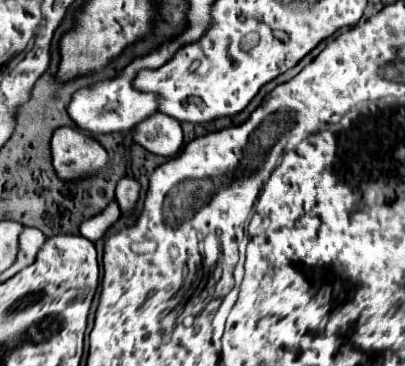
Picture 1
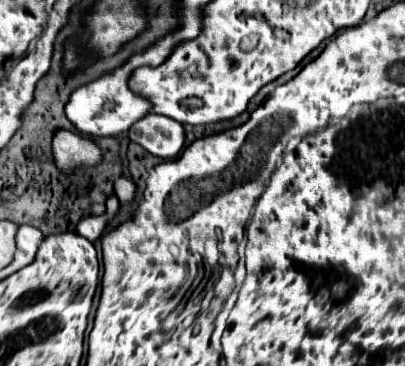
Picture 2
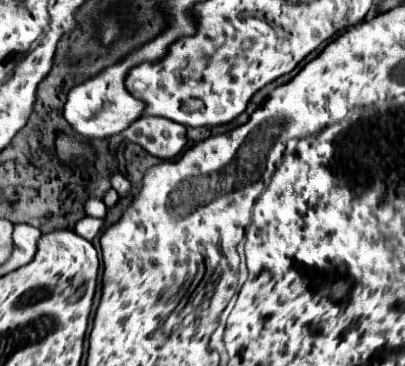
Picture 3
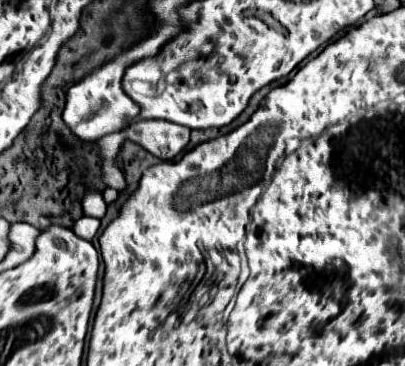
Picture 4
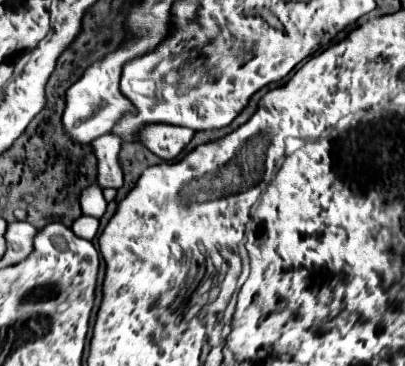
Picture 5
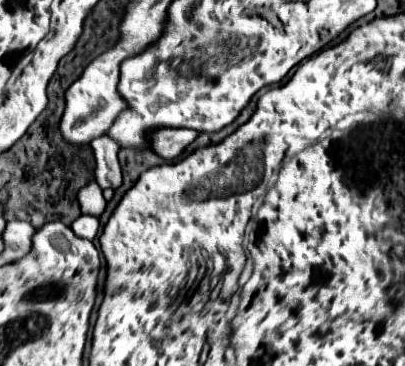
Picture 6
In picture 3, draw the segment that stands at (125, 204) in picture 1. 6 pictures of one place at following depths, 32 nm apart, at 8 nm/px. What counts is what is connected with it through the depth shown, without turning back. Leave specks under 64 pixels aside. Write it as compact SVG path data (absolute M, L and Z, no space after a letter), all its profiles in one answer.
M114 174L114 176L112 176L112 188L118 192L120 198L126 198L126 196L130 194L130 188L132 188L132 186L130 186L130 182L128 182L122 174Z

